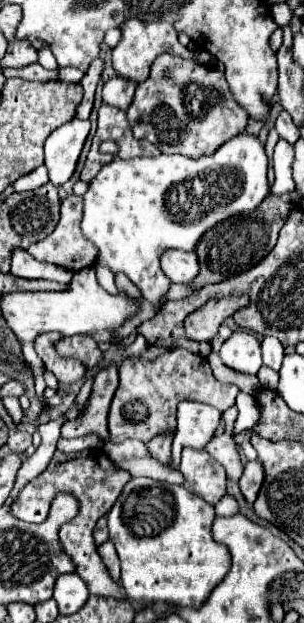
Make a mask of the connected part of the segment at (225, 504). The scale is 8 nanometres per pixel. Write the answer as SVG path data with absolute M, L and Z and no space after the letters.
M226 494L226 496L216 504L216 512L218 512L220 516L232 516L232 514L238 514L238 512L240 512L240 506L238 506L238 502L236 502L234 496Z

